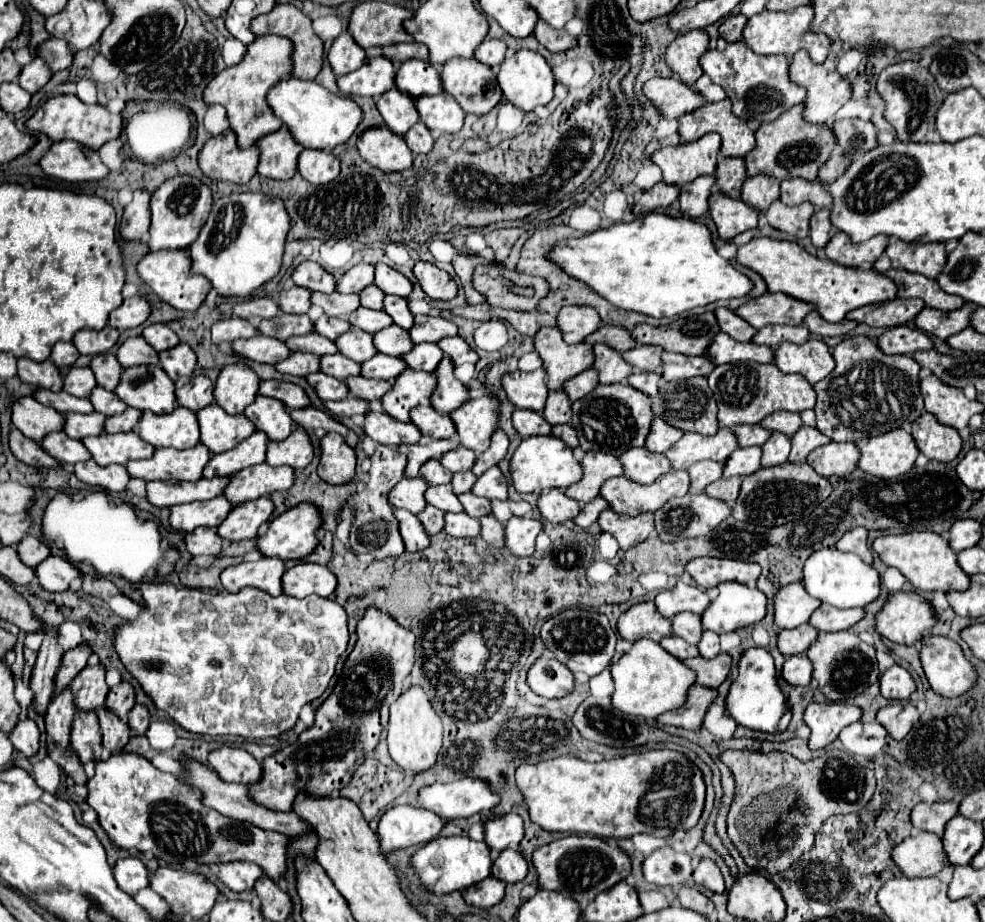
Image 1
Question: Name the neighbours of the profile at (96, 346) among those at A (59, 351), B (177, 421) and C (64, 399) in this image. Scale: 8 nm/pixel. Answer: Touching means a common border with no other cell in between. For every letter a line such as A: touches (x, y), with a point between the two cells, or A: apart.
A: touches (76, 347)
B: apart
C: apart

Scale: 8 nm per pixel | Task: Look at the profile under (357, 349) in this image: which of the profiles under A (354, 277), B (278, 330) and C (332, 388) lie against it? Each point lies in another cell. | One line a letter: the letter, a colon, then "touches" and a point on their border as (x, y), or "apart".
A: apart
B: apart
C: apart

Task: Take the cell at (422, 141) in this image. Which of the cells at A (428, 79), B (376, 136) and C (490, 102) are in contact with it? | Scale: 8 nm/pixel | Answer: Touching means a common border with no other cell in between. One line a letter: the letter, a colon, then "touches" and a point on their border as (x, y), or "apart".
A: apart
B: touches (407, 146)
C: apart

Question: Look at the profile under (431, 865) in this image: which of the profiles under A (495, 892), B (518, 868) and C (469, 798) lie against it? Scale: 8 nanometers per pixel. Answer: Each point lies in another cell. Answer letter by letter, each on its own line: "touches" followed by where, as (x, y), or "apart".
A: touches (476, 884)
B: touches (491, 866)
C: apart

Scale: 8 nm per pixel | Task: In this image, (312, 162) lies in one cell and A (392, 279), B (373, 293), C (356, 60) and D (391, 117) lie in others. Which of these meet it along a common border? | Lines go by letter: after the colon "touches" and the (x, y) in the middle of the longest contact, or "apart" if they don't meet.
A: apart
B: apart
C: apart
D: apart

